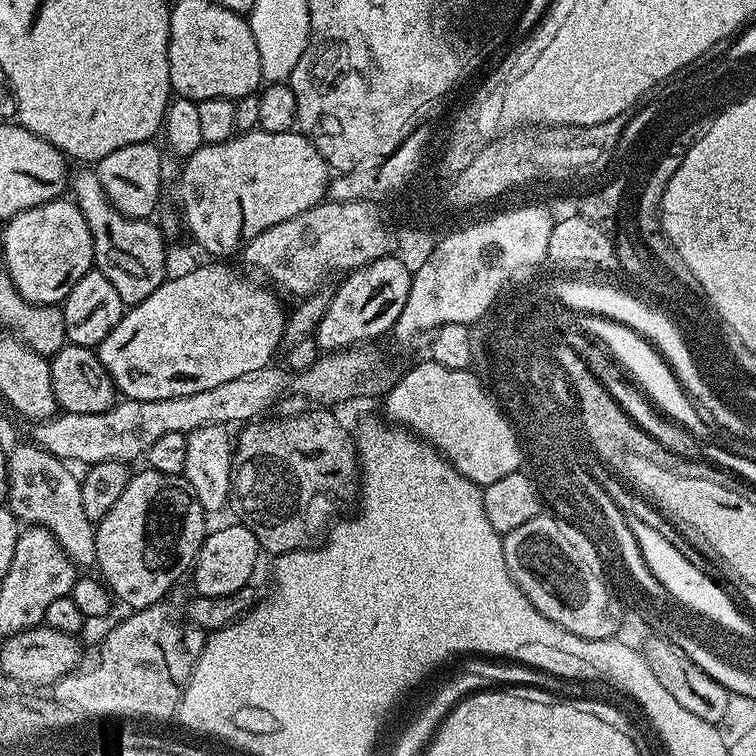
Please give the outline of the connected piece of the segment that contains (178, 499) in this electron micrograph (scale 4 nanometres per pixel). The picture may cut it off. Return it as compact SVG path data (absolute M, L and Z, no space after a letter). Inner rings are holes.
M143 470L129 479L126 490L122 490L122 498L110 506L110 514L106 514L95 525L96 529L96 562L100 568L107 589L117 601L129 604L129 609L149 608L161 603L164 596L180 580L180 575L193 567L196 555L206 535L204 519L206 513L190 482L183 475L171 476L151 470Z

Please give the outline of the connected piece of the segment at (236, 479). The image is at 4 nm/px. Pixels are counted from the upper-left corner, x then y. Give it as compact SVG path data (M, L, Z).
M312 411L316 412L300 412L281 420L261 419L245 423L239 429L240 441L238 438L234 444L230 508L236 511L235 519L245 524L254 538L258 538L265 553L296 552L309 547L315 541L312 539L329 527L331 516L351 498L353 501L360 487L360 462L350 432L348 436L343 422L332 413L335 411Z

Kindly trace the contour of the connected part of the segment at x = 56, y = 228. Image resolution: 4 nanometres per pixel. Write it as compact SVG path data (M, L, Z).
M71 198L51 200L34 206L30 210L22 210L22 214L13 216L3 225L3 228L4 256L2 256L2 262L7 266L18 294L22 294L22 298L26 298L26 302L63 305L74 282L78 282L78 278L82 278L82 274L93 271L94 246L90 226L86 226L86 218L82 218L82 210Z

